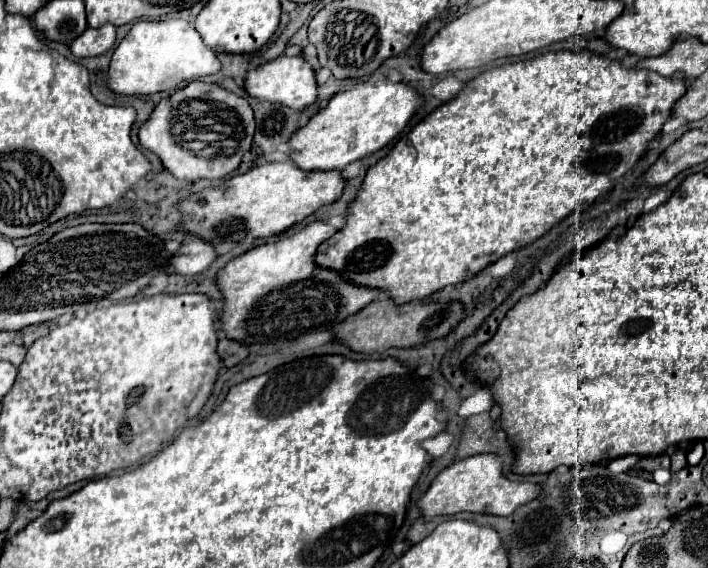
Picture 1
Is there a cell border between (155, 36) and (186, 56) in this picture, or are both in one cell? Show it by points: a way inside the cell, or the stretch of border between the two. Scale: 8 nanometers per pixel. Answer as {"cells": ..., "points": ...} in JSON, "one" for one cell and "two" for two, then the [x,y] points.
{"cells":"one","points":[[165,53]]}

